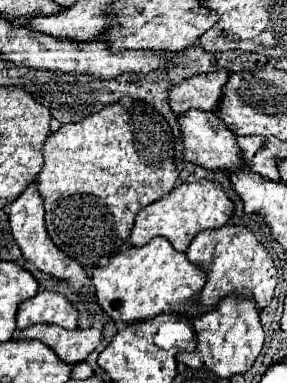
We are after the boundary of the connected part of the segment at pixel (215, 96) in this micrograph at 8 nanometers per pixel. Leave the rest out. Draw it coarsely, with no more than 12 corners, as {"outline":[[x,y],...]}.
{"outline":[[225,68],[197,74],[169,90],[177,116],[191,108],[217,112]]}

